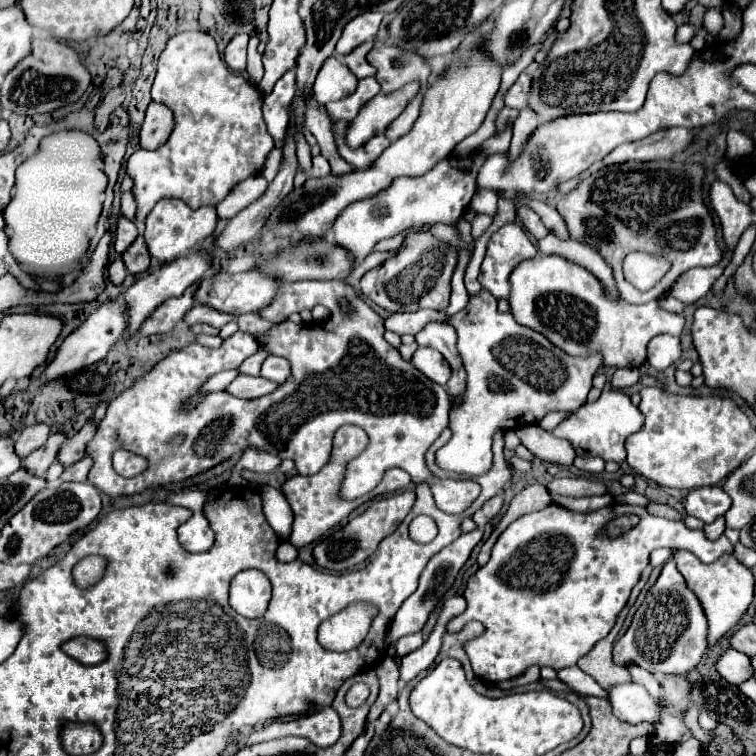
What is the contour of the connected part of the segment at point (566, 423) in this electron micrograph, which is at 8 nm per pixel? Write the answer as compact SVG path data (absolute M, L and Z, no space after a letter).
M607 388L601 392L601 396L595 402L585 402L585 406L577 408L575 412L569 412L567 418L559 422L559 426L553 430L553 436L569 440L577 456L599 456L603 460L623 462L625 460L623 444L627 436L641 430L643 422L645 416L637 406L633 406L627 394L623 394L617 388Z

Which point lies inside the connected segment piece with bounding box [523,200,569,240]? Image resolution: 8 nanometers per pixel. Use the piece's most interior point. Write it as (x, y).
(553, 222)

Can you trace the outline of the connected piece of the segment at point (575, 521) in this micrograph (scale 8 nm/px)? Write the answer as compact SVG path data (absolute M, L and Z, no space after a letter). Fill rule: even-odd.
M549 504L539 512L517 518L499 536L499 542L493 546L493 554L487 566L479 568L467 582L463 594L467 600L467 610L461 616L453 618L447 624L447 630L459 632L469 620L479 620L485 624L485 634L465 644L475 676L485 684L497 684L521 676L529 666L549 666L553 670L575 666L577 660L585 656L615 626L615 620L627 604L633 586L639 582L641 572L649 564L649 554L655 548L667 544L677 544L677 548L693 552L705 564L715 562L723 554L733 554L733 544L725 534L717 538L717 542L709 542L703 530L691 530L683 522L657 518L649 514L645 506L613 504L593 512L573 512L563 506ZM619 514L637 514L641 522L617 538L601 536L599 532L605 522L617 518Z

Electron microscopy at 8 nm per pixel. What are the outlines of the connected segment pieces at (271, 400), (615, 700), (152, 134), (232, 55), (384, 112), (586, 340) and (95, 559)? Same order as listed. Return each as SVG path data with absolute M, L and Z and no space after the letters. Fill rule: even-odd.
M303 280L299 282L293 282L293 284L281 284L279 286L279 292L277 292L277 296L275 296L275 300L265 308L265 310L261 310L261 316L263 318L267 318L269 322L273 322L273 324L279 324L279 322L285 322L287 320L287 316L289 314L293 314L293 312L303 312L303 310L311 310L313 306L322 305L327 308L330 312L329 320L325 320L325 324L321 322L321 324L317 324L317 326L299 326L299 324L295 324L295 338L297 338L297 350L299 352L293 352L291 356L291 376L289 376L289 380L287 382L283 382L273 394L269 394L269 396L263 396L263 398L255 398L255 400L241 400L241 398L235 398L235 396L231 396L231 394L227 394L225 390L223 392L209 392L209 394L205 394L203 398L201 398L201 402L195 406L195 408L191 408L191 410L183 410L183 404L191 398L191 396L197 396L199 394L199 390L201 390L201 386L213 376L213 374L217 374L217 372L223 372L223 370L231 370L231 368L235 368L235 366L239 366L245 358L249 358L251 354L255 354L255 350L257 350L257 340L255 340L255 336L251 336L251 334L245 334L245 332L235 332L231 338L227 338L219 348L207 348L207 346L201 346L201 344L189 344L189 346L185 346L183 350L179 350L179 352L173 352L171 356L167 356L163 362L159 362L149 374L145 374L141 380L137 380L137 384L133 384L129 390L125 390L117 400L113 400L111 404L109 404L109 408L107 408L107 412L105 412L105 418L99 422L99 426L97 426L97 434L95 434L95 438L91 438L89 440L89 446L87 446L87 454L91 456L91 460L93 460L93 468L91 468L91 472L89 472L89 482L91 484L95 484L103 494L107 494L109 498L121 498L121 496L133 496L133 494L139 494L141 490L145 490L145 488L151 488L151 486L161 486L161 484L169 484L169 482L179 482L179 480L185 480L185 478L191 478L191 476L197 476L197 474L201 474L201 472L207 472L207 470L211 470L213 466L217 466L217 464L221 464L223 460L229 460L233 454L239 454L239 452L243 452L243 450L247 450L249 446L255 446L255 448L261 448L261 450L267 450L269 454L273 454L273 456L279 456L279 458L289 458L289 460L293 460L295 462L295 466L297 466L297 470L299 470L299 474L305 474L305 476L309 476L309 474L317 474L325 464L327 464L327 458L331 456L331 442L333 442L333 434L335 434L335 430L339 428L339 426L343 426L343 424L355 424L355 426L361 426L367 434L369 434L369 446L367 446L367 450L353 460L353 462L349 462L347 464L347 472L345 472L345 498L347 500L353 500L353 498L359 498L359 496L363 496L363 494L367 494L367 492L371 492L379 482L381 482L381 478L383 478L383 474L389 470L389 468L403 468L405 472L409 472L411 474L411 480L415 482L415 484L419 484L419 482L425 482L425 480L431 480L431 472L429 472L429 468L425 466L425 452L427 452L427 448L437 440L437 436L447 428L447 414L449 414L449 408L451 408L451 404L449 404L449 396L447 396L447 390L445 390L445 386L439 386L439 384L435 384L433 380L429 380L425 374L421 374L411 362L405 362L403 358L401 358L401 354L397 352L397 348L393 348L391 344L387 344L385 340L383 340L383 318L365 302L365 300L361 300L361 296L355 292L345 281L339 280L331 280L331 281L319 281L319 280ZM345 298L347 302L349 302L349 308L351 308L351 312L349 314L343 314L340 308L340 300ZM177 436L183 436L183 440L179 442L179 444L173 444L173 440L177 438ZM117 448L125 448L125 450L131 450L131 452L135 452L135 454L139 454L139 456L145 456L145 460L147 460L147 470L145 472L141 472L139 476L133 476L133 478L123 478L123 476L119 476L115 470L113 470L113 466L111 466L111 456L113 456L113 452L117 450Z
M635 682L619 684L609 690L609 702L613 706L613 714L629 724L657 724L661 720L659 702Z
M151 102L145 112L145 122L141 126L141 148L143 150L157 150L165 144L169 134L173 132L173 112L169 106L161 102Z
M237 34L225 48L223 52L223 60L225 64L235 70L235 72L243 72L245 70L245 56L247 56L247 34Z
M409 82L407 86L391 92L391 94L377 94L377 98L369 100L359 116L349 124L347 130L347 144L353 148L365 144L371 136L383 134L385 128L405 110L405 106L415 98L419 92L419 82Z
M537 256L529 258L527 262L521 262L513 268L511 276L511 292L509 292L509 306L511 314L519 324L525 324L531 330L541 332L545 338L549 338L555 346L565 350L567 354L591 354L601 352L603 354L603 366L605 368L639 368L647 358L647 342L657 334L671 334L679 336L685 318L677 314L669 314L659 308L657 302L649 302L645 306L633 306L625 300L613 302L605 296L605 290L601 288L599 280L589 274L585 268L561 258L561 256Z
M89 556L89 558L81 558L81 562L73 568L73 580L79 588L89 588L93 584L97 584L103 574L105 574L105 558L101 556Z

